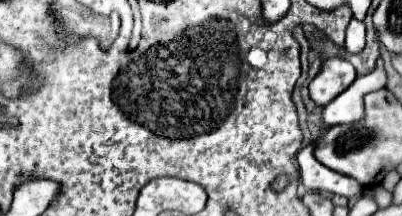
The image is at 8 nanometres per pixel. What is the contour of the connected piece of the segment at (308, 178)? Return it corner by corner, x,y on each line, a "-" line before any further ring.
312,146
300,150
298,166
300,166
300,180
308,190
328,190
346,198
354,198
362,190
362,186
356,180
322,166
312,154

